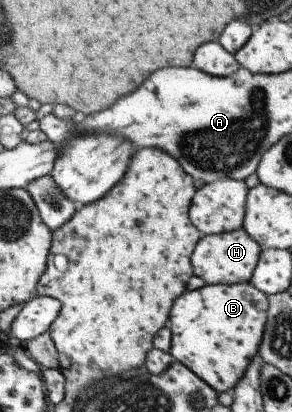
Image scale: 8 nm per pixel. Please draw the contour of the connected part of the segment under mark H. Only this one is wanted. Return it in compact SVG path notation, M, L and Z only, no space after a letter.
M244 227L221 234L204 235L192 256L195 275L207 284L241 284L250 282L264 249Z

